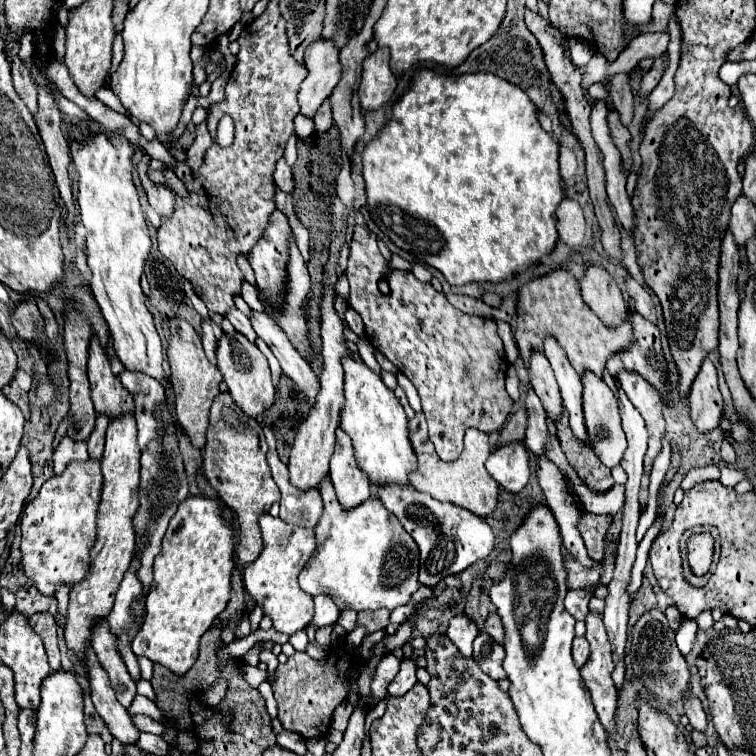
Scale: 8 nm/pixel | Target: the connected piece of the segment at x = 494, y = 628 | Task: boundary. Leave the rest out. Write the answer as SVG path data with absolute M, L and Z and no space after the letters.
M491 614L491 616L485 620L485 632L487 632L493 640L497 640L499 644L503 644L505 632L503 632L503 626L501 626L501 620L499 620L497 614Z

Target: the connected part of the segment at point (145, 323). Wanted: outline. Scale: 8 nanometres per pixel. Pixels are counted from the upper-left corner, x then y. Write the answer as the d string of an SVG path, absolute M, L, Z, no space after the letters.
M111 132L111 136L99 134L87 146L81 146L75 140L71 142L71 158L79 174L81 222L87 232L87 264L93 274L89 286L113 336L115 354L125 370L149 374L167 388L169 378L163 368L161 340L155 330L153 316L145 306L145 294L139 286L151 240L147 220L141 212L139 194L131 178L133 152L135 146L115 132Z

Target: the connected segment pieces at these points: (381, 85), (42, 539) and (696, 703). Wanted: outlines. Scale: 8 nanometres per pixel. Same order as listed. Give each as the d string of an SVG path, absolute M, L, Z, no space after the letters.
M377 48L363 62L361 84L359 84L359 102L363 110L375 110L389 102L395 92L395 76L389 70L389 52L387 48Z
M97 460L71 462L61 476L49 478L35 500L21 516L23 570L41 594L55 596L55 588L65 582L73 586L85 578L89 550L95 540L97 500L101 496L101 468Z
M687 694L687 696L683 698L683 708L685 708L685 716L689 718L689 724L691 724L695 730L705 732L705 728L707 728L707 714L705 714L705 710L703 710L701 700L699 700L697 696L693 696L693 694Z

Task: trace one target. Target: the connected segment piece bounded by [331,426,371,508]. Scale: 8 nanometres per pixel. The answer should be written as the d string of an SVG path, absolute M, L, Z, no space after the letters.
M341 430L335 432L337 444L331 456L331 480L337 492L337 498L345 508L353 508L371 496L371 482L365 472L357 466L355 450L351 438Z

